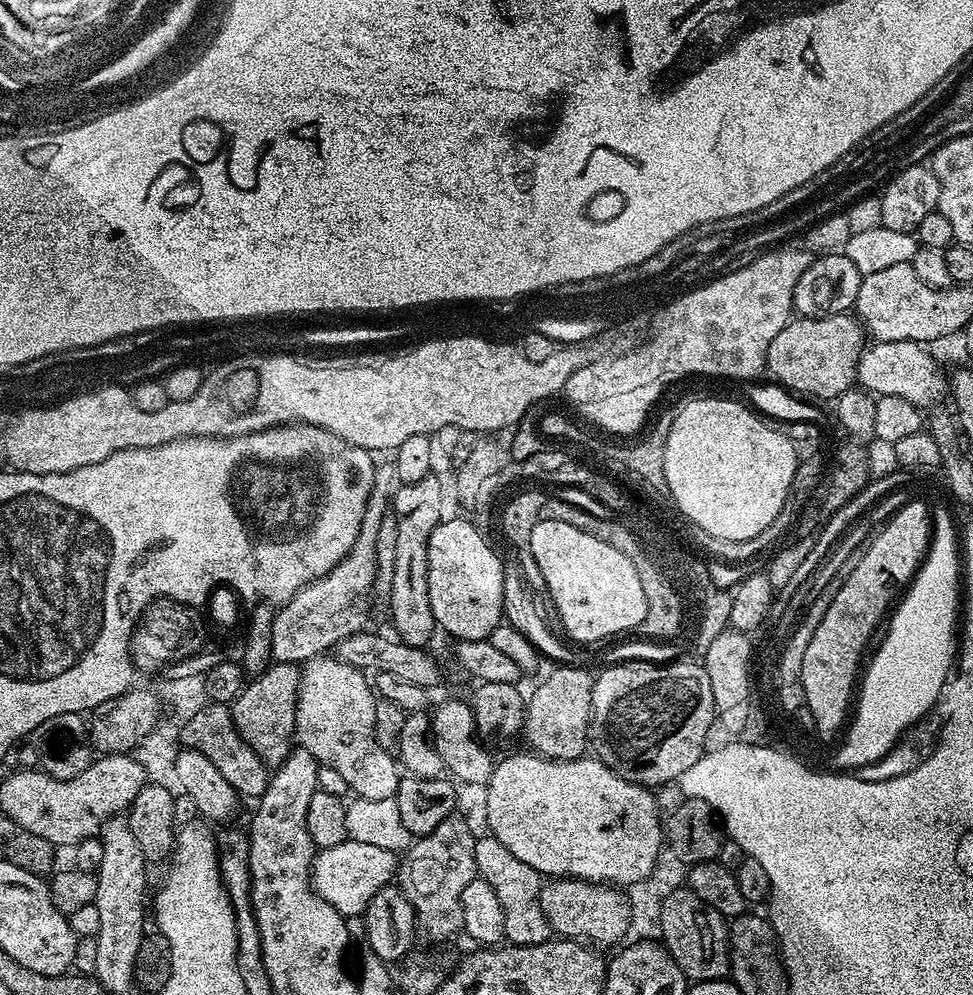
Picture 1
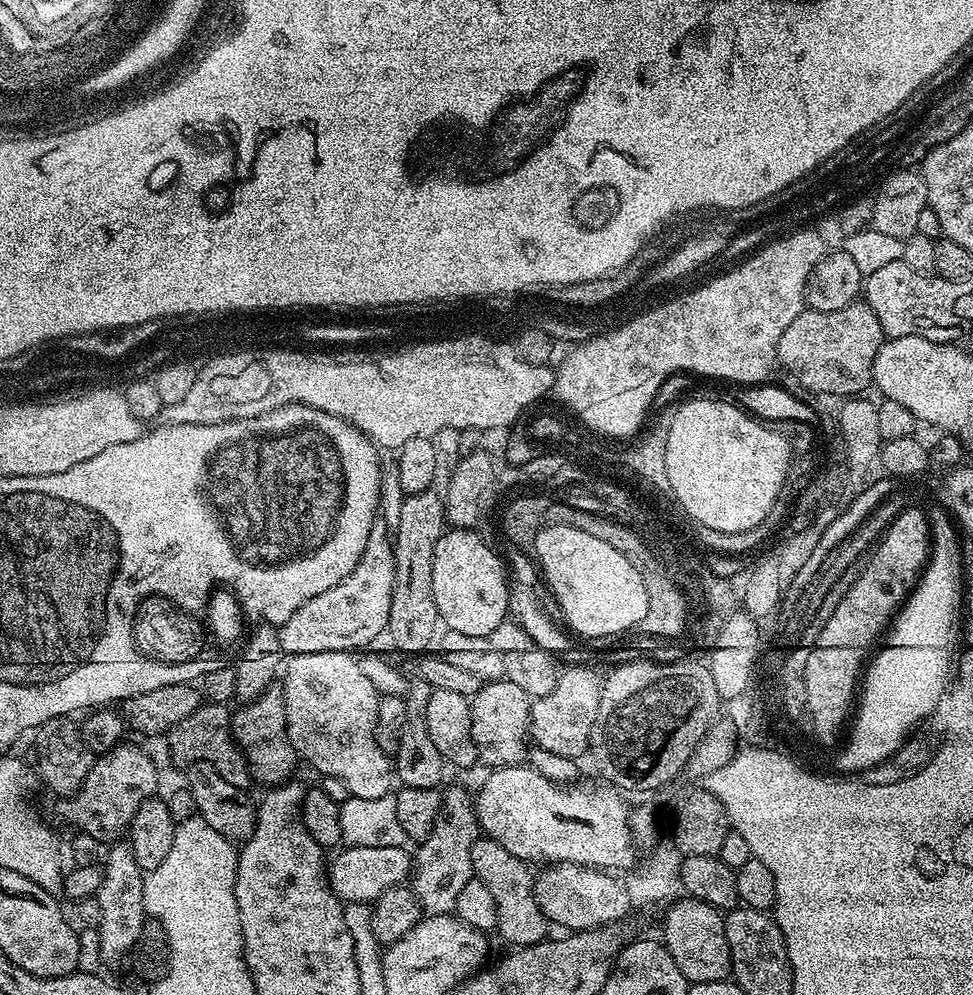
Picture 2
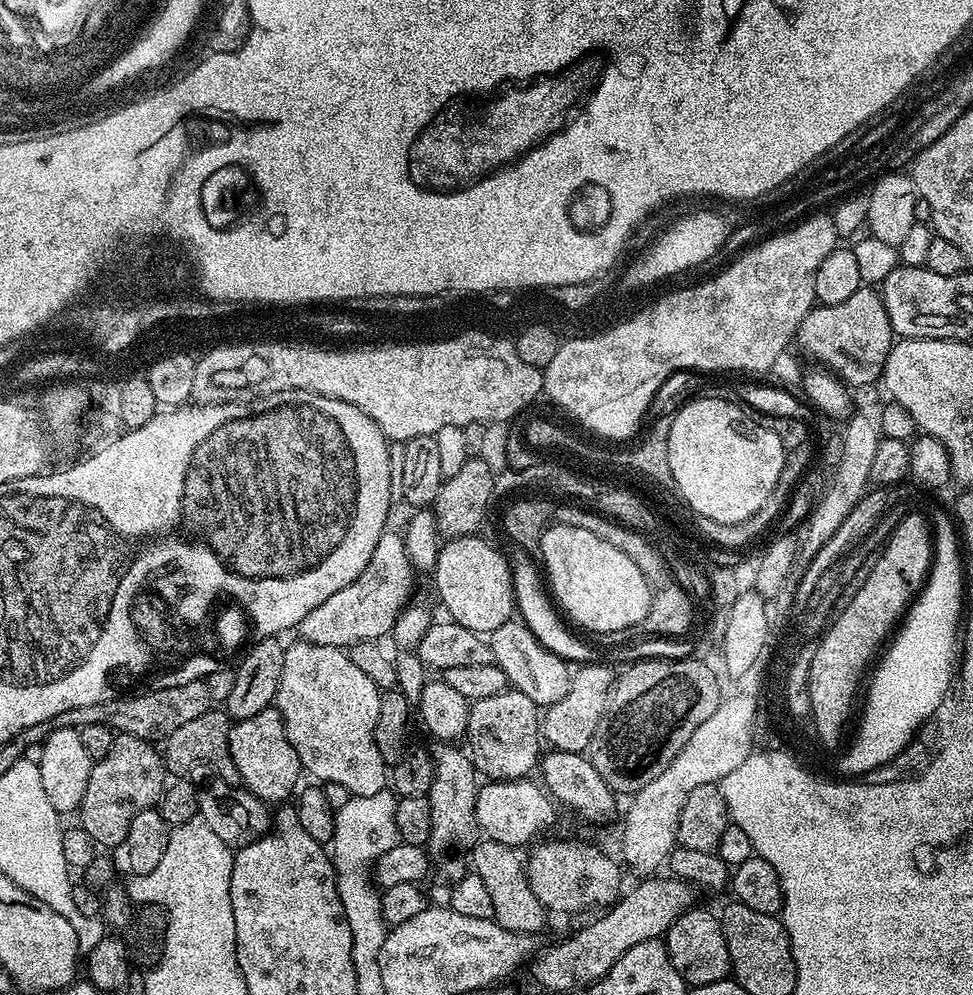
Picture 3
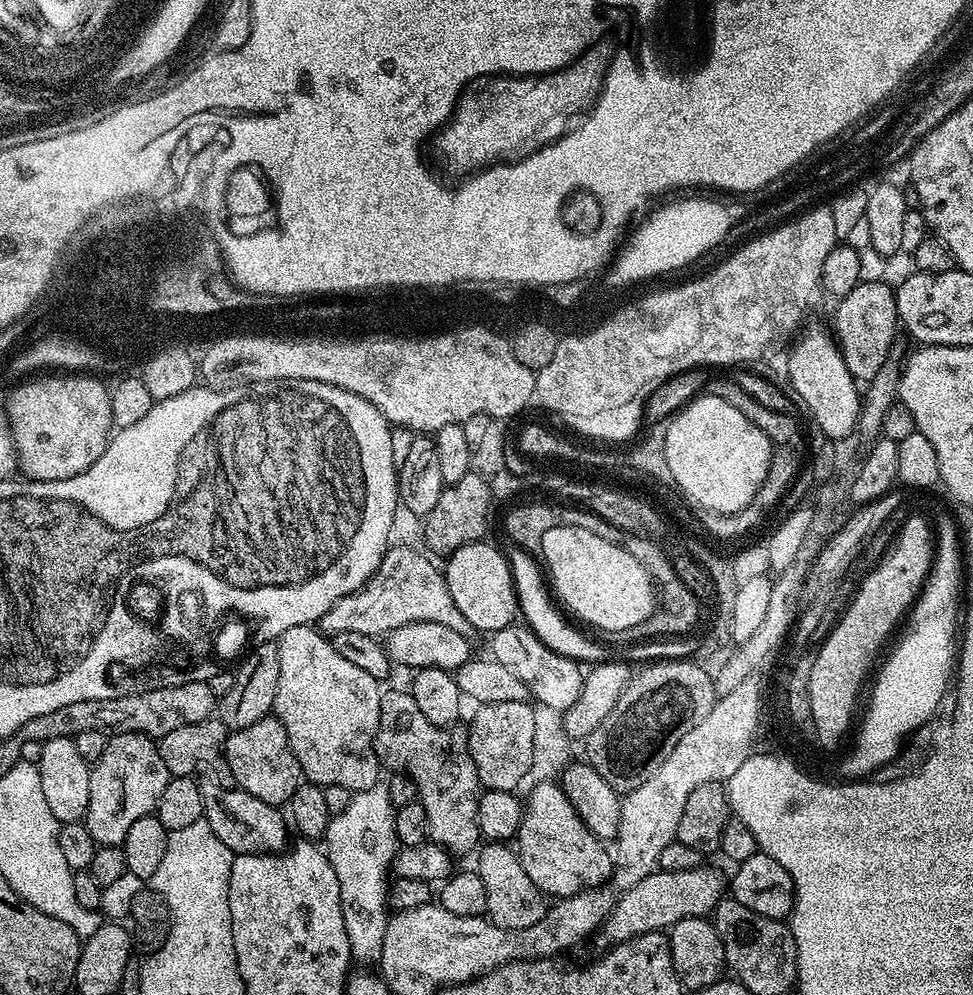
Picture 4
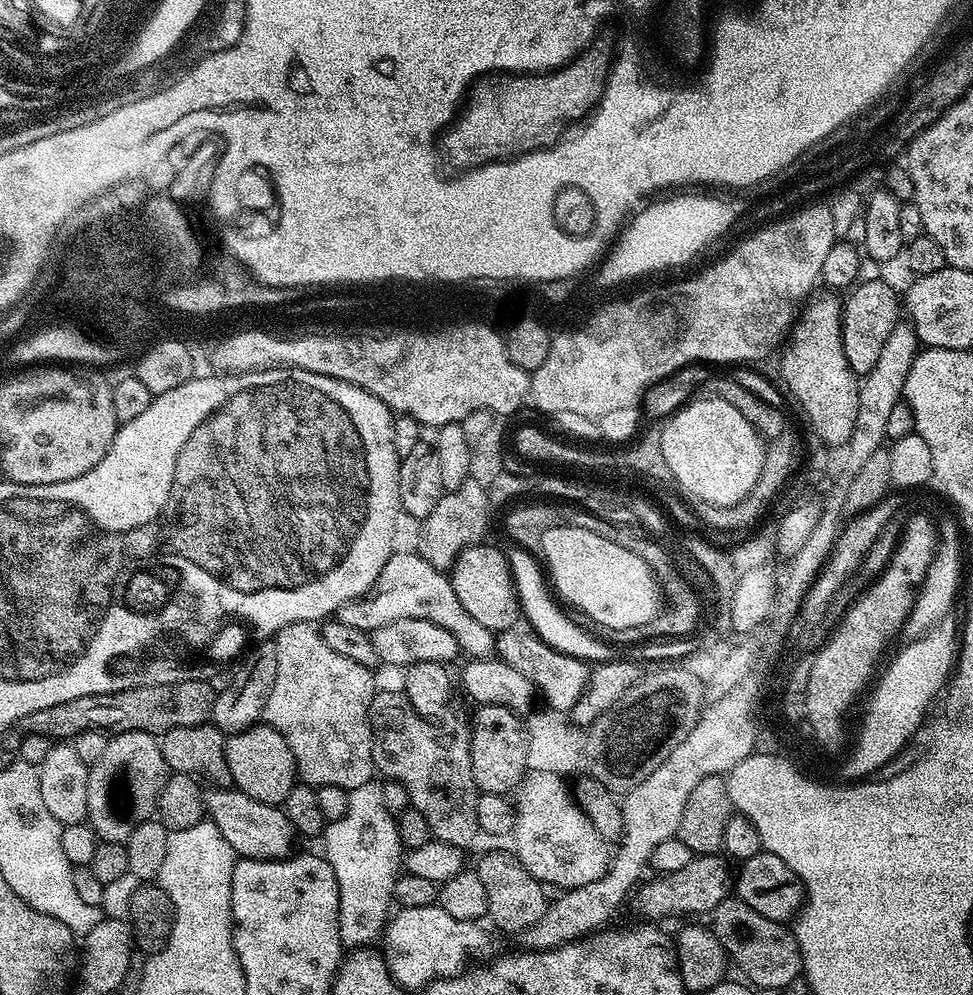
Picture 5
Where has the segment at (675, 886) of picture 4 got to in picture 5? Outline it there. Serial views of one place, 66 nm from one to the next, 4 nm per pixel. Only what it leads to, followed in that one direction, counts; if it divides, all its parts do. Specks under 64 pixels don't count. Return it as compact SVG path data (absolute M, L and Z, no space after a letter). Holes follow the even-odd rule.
M696 854L682 870L657 875L657 880L649 884L641 883L638 888L641 910L648 916L668 916L671 912L712 913L718 902L729 899L734 888L734 872L728 869L727 863L729 861L720 854Z

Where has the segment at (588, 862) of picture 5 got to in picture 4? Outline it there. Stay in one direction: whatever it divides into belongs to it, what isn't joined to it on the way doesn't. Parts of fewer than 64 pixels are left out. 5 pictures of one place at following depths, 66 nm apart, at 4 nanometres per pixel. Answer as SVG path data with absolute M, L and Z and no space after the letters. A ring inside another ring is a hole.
M559 783L540 784L529 794L520 817L519 840L518 855L530 882L549 897L573 896L611 881L613 853L608 853L605 841L584 824Z

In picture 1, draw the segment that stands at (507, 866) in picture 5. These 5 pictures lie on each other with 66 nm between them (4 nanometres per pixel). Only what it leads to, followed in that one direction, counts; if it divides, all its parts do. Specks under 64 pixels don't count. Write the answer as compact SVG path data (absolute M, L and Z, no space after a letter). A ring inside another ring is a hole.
M491 834L481 835L474 846L474 862L479 879L490 882L494 894L498 894L498 902L502 902L502 918L504 919L504 940L510 944L534 946L553 939L554 933L546 914L542 914L540 889L542 877L534 870L534 866L526 866L515 854L510 854L498 838Z

